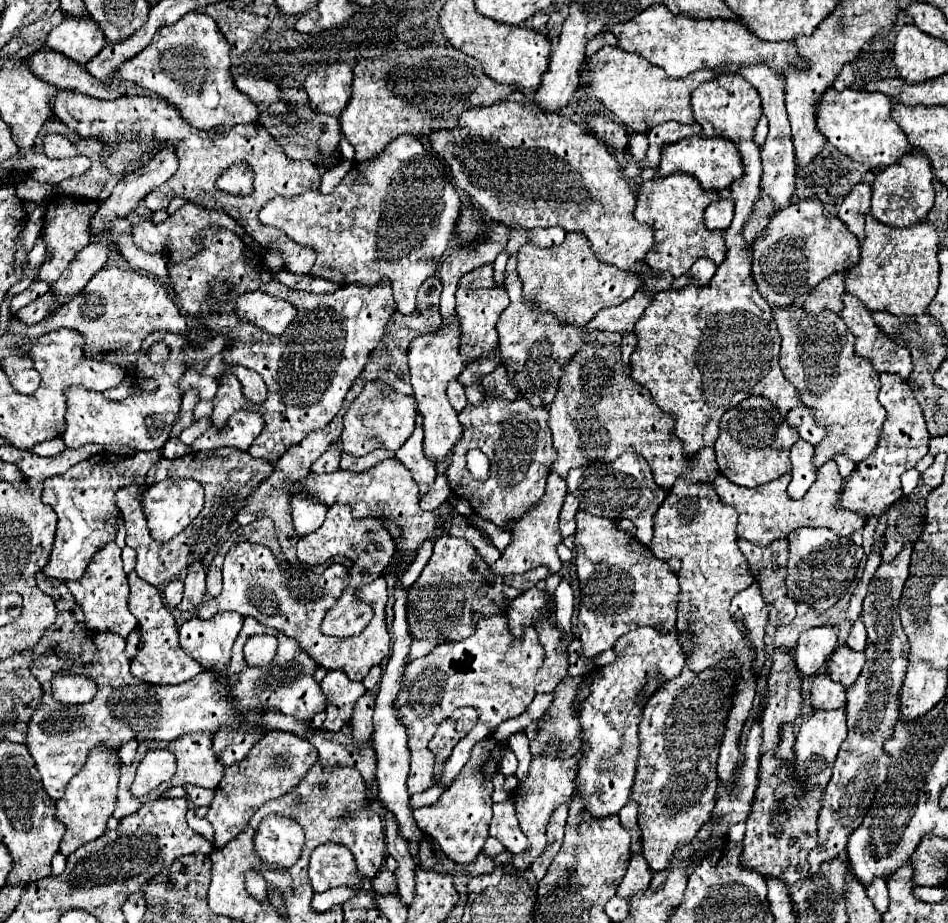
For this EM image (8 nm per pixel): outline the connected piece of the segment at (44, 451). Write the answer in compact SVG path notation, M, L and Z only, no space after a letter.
M58 437L58 439L50 439L50 441L44 441L44 443L38 443L30 451L40 455L40 457L54 457L54 455L64 451L64 443L62 443L62 437Z

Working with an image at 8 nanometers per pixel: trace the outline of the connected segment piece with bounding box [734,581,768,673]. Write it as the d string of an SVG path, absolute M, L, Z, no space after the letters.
M754 581L748 589L736 595L736 621L742 621L748 627L748 637L756 649L756 659L754 659L754 671L760 673L764 665L764 629L768 623L768 609L764 603L764 597L760 593L758 583Z

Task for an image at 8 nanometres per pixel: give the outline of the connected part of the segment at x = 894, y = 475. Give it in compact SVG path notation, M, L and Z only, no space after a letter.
M884 373L880 375L880 405L886 409L886 421L876 445L876 451L872 457L866 457L856 465L850 477L846 477L840 501L836 503L838 509L850 509L854 513L860 513L866 521L870 517L880 519L886 507L890 507L894 501L902 497L902 487L900 487L900 475L916 465L926 453L928 453L928 439L930 433L926 429L926 421L922 417L922 409L900 375L890 375Z

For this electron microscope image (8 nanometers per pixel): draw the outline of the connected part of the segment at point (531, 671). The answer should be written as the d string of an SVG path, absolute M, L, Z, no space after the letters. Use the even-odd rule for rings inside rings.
M492 615L492 617L484 617L484 621L480 621L480 625L476 627L476 633L464 641L458 643L440 643L436 645L428 655L410 661L404 667L404 679L402 679L402 689L394 701L394 707L400 713L400 719L408 731L408 749L410 749L410 775L408 775L408 793L422 793L434 785L442 785L444 789L448 789L452 785L452 781L458 777L458 773L462 771L462 767L466 765L472 747L482 741L484 737L492 735L496 731L496 727L512 717L522 715L528 705L532 703L536 691L534 691L534 675L536 671L542 667L544 663L544 647L538 641L538 633L536 629L526 629L522 639L514 639L512 633L508 631L508 621L506 615ZM460 707L472 707L478 711L480 719L478 725L464 737L462 743L458 743L458 751L454 751L448 761L444 763L442 773L436 777L434 773L434 763L436 757L434 753L428 749L428 741L432 739L434 731L438 729L438 725L448 719L452 715L454 709Z

